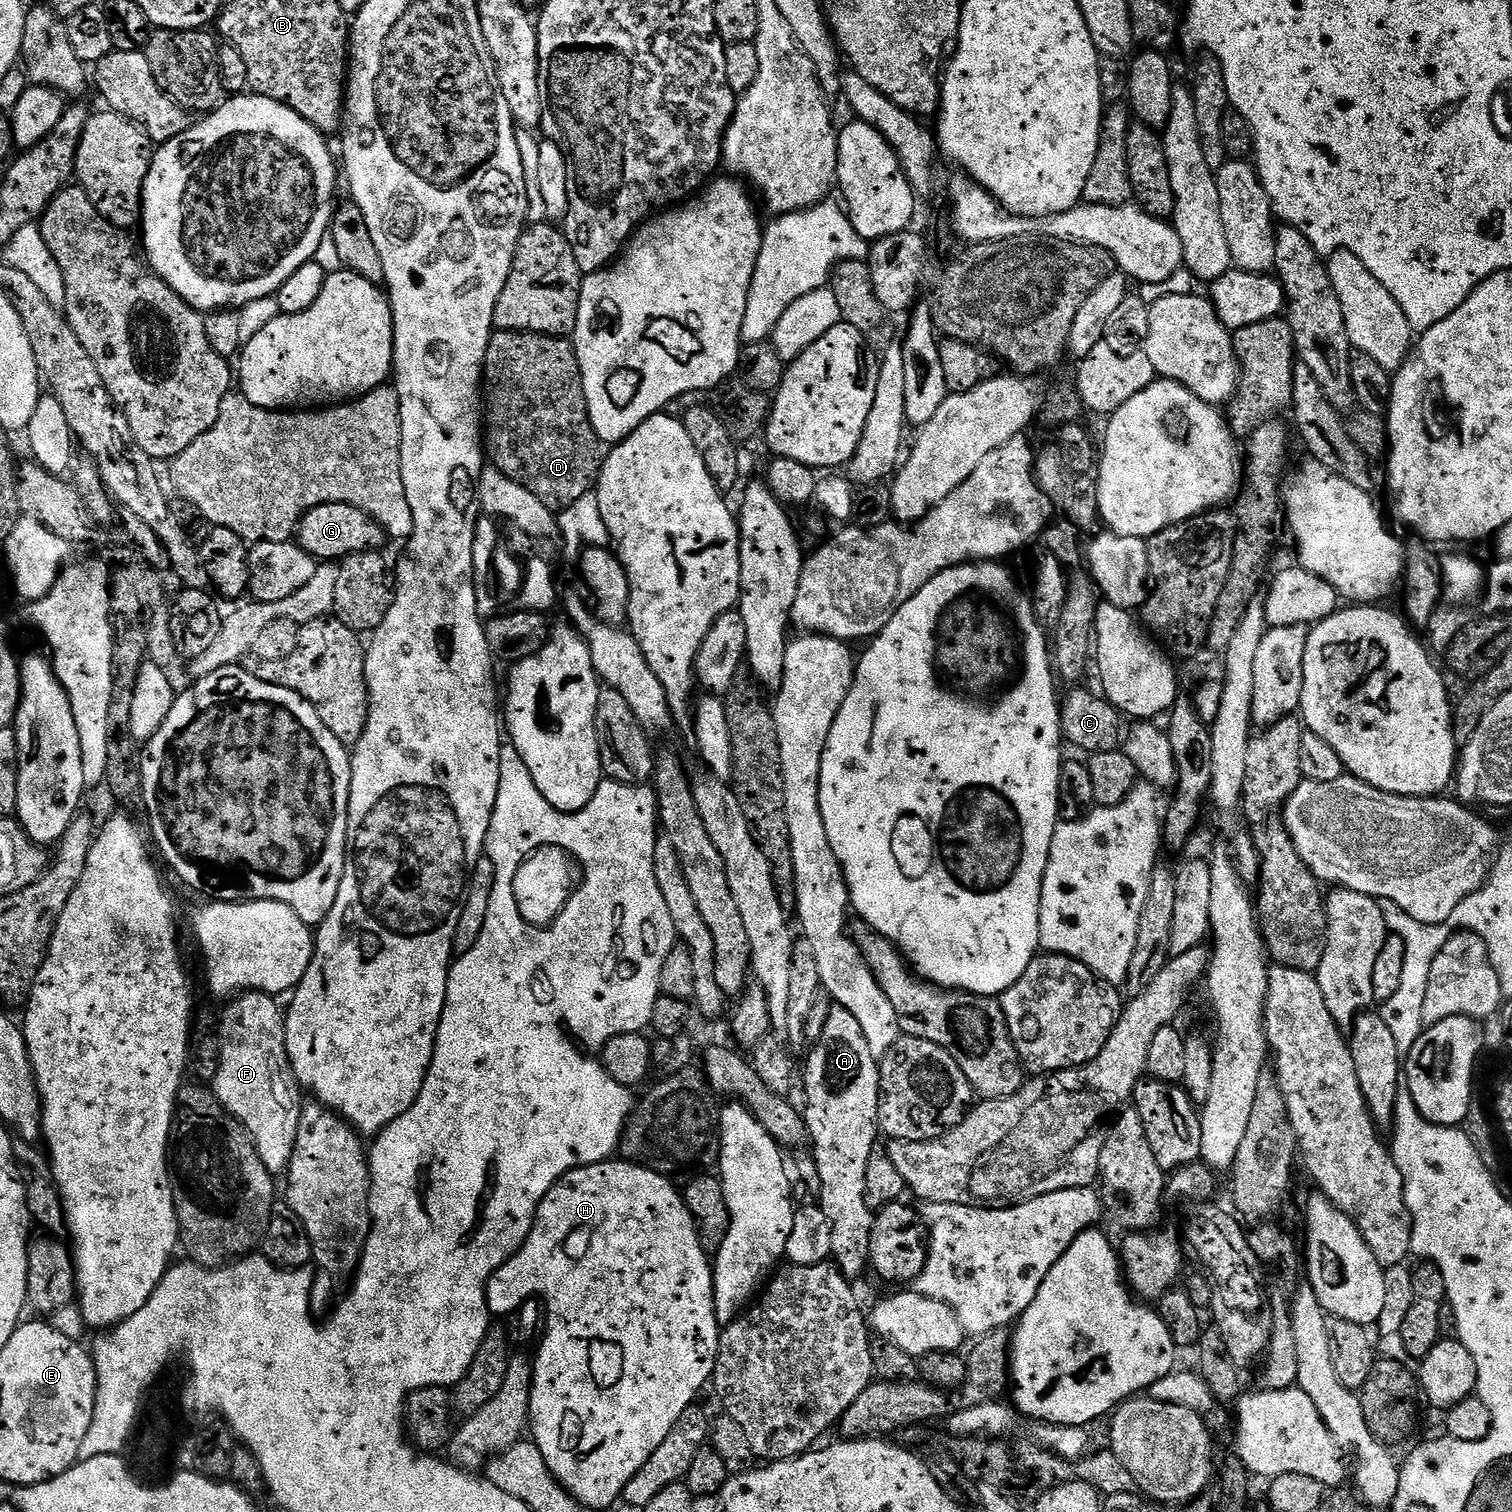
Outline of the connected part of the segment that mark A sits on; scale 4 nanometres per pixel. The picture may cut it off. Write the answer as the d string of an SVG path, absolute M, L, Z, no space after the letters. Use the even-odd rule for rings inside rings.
M833 1006L829 1017L822 1026L820 1040L811 1045L812 1053L808 1061L802 1064L802 1092L808 1105L802 1108L807 1139L812 1140L810 1155L816 1161L821 1190L818 1205L824 1212L831 1226L830 1246L831 1259L841 1275L849 1282L863 1274L869 1267L868 1251L872 1237L873 1209L866 1206L866 1162L870 1162L872 1149L877 1147L878 1140L878 1106L880 1105L880 1066L878 1057L870 1054L870 1046L862 1034L862 1026L854 1022L854 1014L842 1006Z

